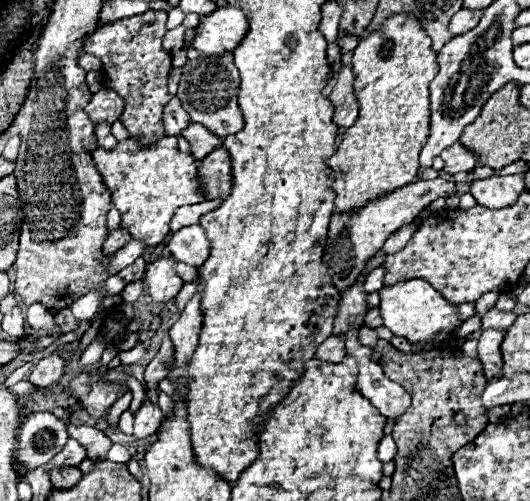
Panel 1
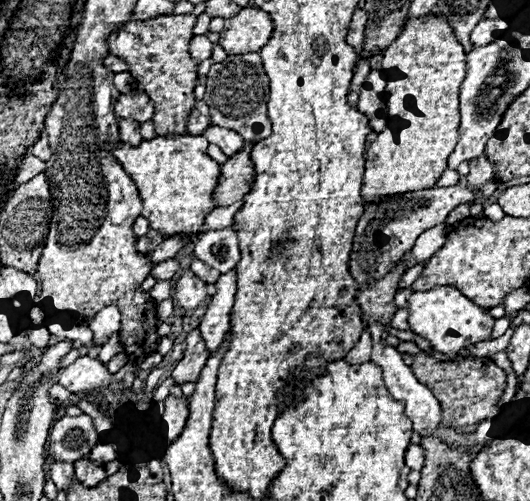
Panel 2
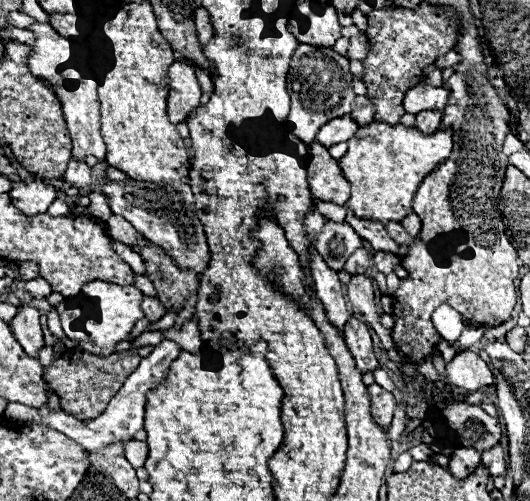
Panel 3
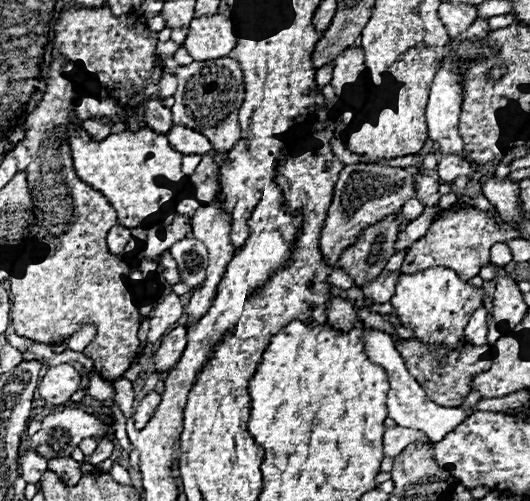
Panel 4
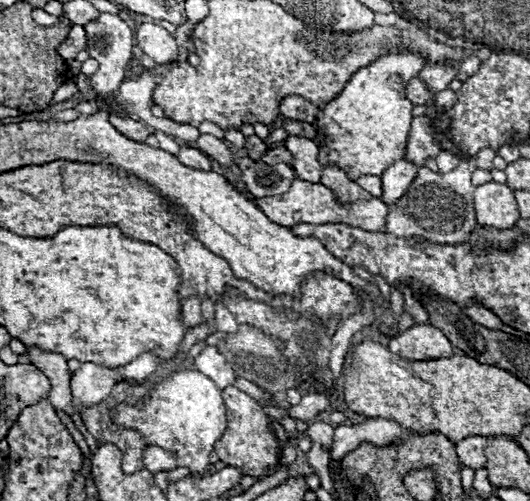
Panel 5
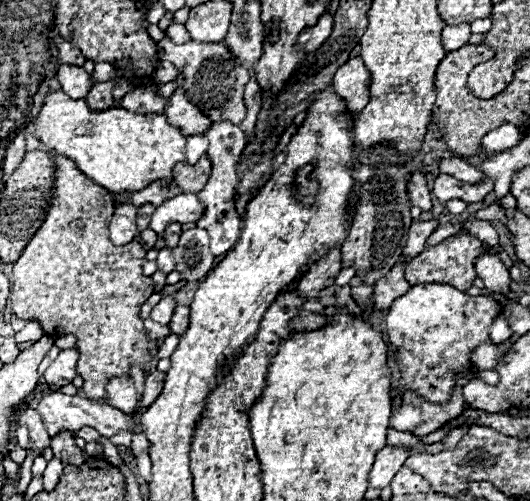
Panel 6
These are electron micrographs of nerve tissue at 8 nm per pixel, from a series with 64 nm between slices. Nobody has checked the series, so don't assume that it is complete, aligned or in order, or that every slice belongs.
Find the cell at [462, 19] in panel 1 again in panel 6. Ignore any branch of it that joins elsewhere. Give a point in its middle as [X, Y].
[454, 38]

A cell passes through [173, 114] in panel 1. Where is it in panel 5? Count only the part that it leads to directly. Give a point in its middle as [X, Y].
[423, 143]

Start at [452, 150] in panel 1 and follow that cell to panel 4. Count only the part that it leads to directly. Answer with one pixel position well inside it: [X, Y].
[449, 168]

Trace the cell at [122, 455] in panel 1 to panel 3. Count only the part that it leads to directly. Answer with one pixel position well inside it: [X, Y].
[420, 453]

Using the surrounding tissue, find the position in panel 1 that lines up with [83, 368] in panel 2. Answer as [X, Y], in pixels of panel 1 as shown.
[58, 365]

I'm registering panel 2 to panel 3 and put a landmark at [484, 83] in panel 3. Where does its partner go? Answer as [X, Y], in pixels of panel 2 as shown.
[73, 86]

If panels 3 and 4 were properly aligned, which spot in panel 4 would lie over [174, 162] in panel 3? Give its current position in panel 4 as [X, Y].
[357, 148]

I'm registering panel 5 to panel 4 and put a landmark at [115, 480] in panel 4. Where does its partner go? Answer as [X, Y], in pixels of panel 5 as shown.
[57, 92]

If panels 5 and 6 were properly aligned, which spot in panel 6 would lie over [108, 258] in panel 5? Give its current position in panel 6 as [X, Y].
[280, 407]

